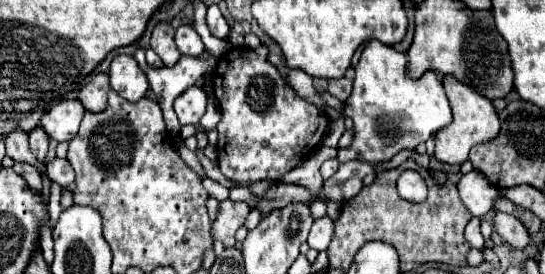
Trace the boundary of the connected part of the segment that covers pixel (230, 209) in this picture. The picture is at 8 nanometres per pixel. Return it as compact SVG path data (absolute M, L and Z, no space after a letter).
M233 200L221 202L219 216L213 222L213 230L211 230L213 238L221 240L227 248L235 246L235 232L243 226L249 212L251 210L245 202L233 202Z

